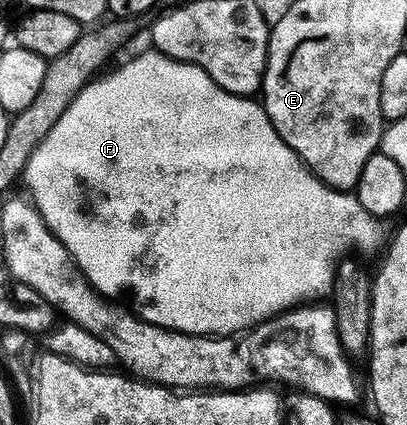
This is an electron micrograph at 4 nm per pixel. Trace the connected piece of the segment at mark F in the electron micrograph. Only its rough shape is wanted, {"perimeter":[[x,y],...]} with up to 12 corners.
{"perimeter":[[144,53],[26,163],[95,293],[241,334],[377,230]]}

